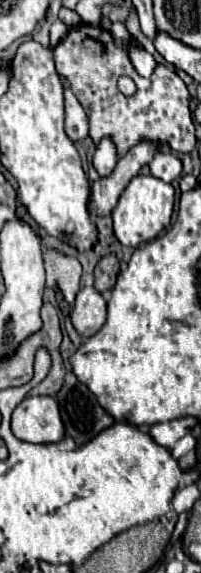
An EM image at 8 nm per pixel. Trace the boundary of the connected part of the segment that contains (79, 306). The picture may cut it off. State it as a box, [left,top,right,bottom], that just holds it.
[70,287,106,337]

